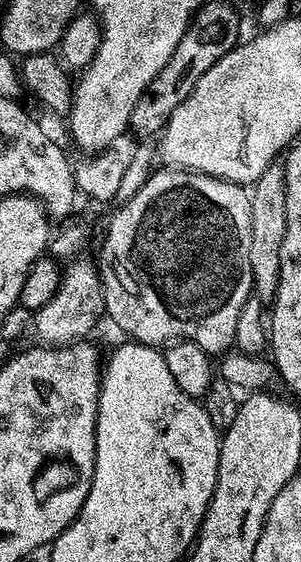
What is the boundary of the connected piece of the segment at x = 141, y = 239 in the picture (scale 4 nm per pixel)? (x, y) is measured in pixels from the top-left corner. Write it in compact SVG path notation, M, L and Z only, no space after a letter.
M157 168L152 171L145 186L132 196L129 202L118 205L109 222L109 235L101 242L99 271L105 292L105 313L132 341L145 346L164 347L179 341L194 342L210 356L221 356L234 345L235 324L239 324L240 310L254 293L251 272L251 204L244 185L212 178L210 174L198 174L196 170L180 168Z

